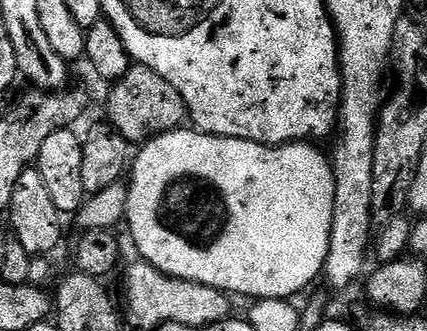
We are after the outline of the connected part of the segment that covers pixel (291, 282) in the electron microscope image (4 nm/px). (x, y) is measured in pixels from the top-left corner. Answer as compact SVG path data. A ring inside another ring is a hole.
M175 129L165 131L163 135L156 135L146 140L137 148L132 159L132 174L128 179L126 193L126 218L125 226L130 226L130 239L134 247L139 251L141 258L153 267L159 267L166 275L177 279L187 279L200 285L215 287L229 293L231 296L254 295L255 300L260 299L284 299L289 300L290 295L297 293L301 287L306 287L314 278L323 274L326 258L328 257L328 245L332 237L332 215L334 202L336 201L336 181L334 180L334 168L331 160L322 151L317 151L315 144L310 141L300 143L284 143L281 147L271 147L264 143L253 143L247 139L222 139L218 135L204 135L197 129ZM210 203L222 203L226 206L226 224L222 227L222 235L218 235L209 243L210 239ZM182 231L194 244L182 243ZM278 247L278 259L274 256L274 250Z

